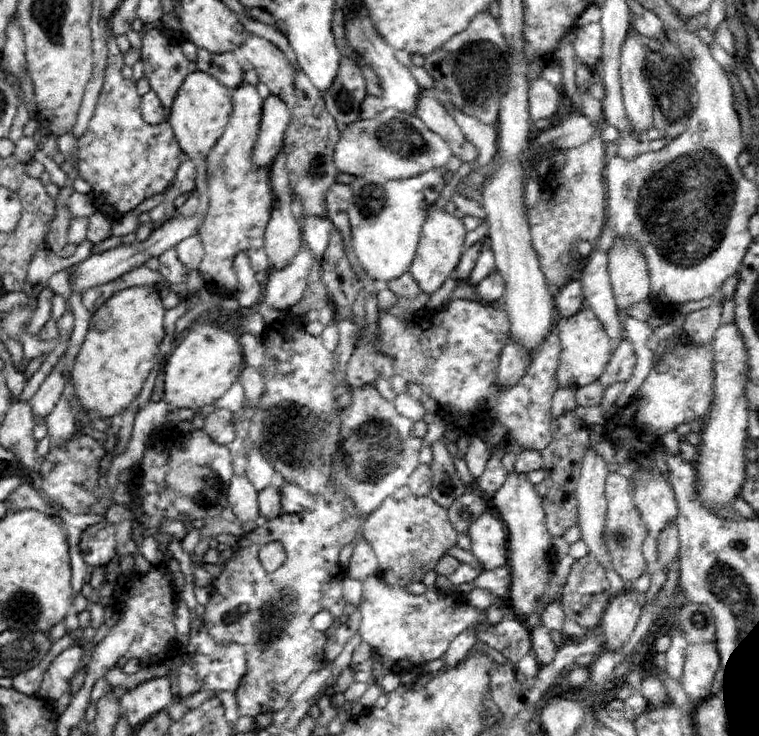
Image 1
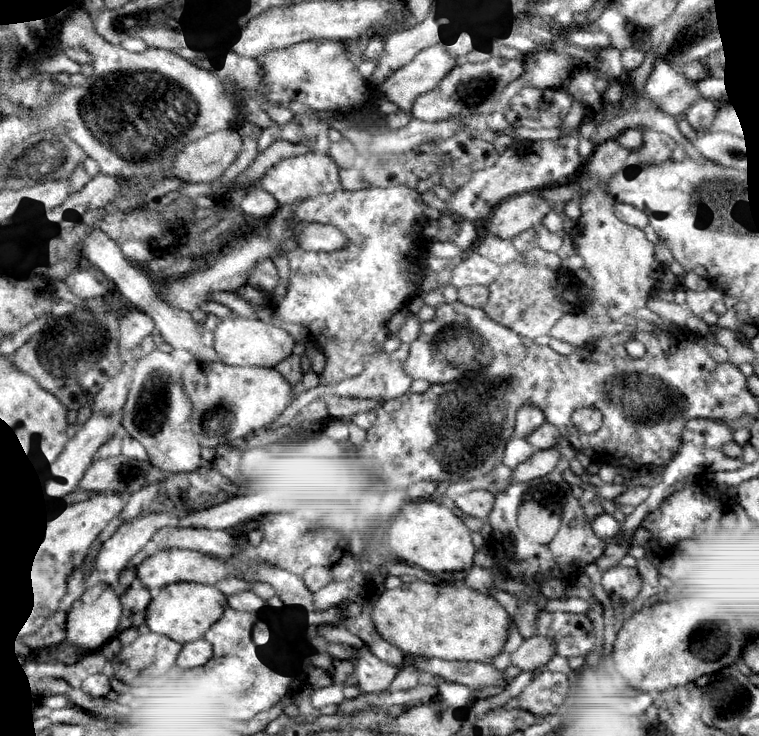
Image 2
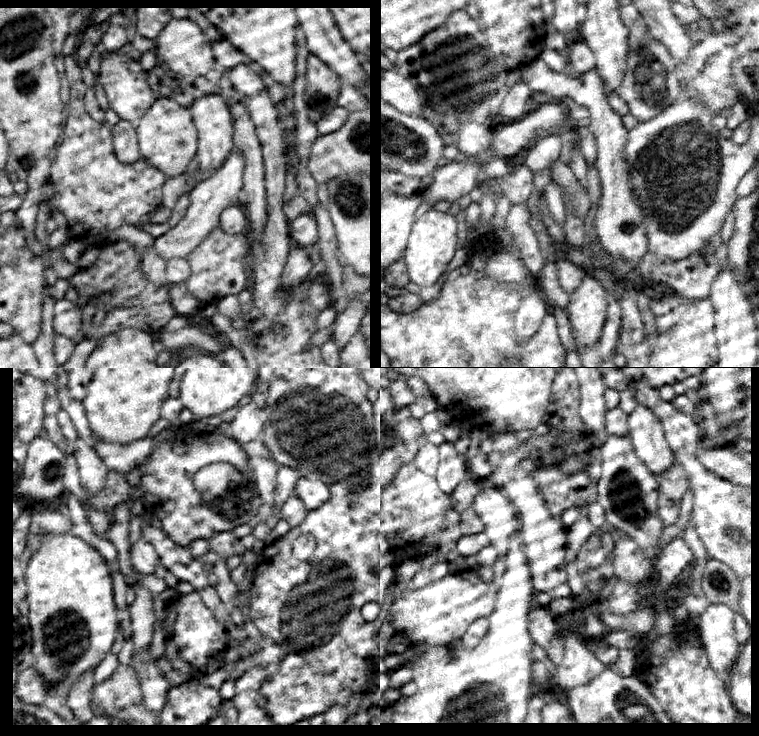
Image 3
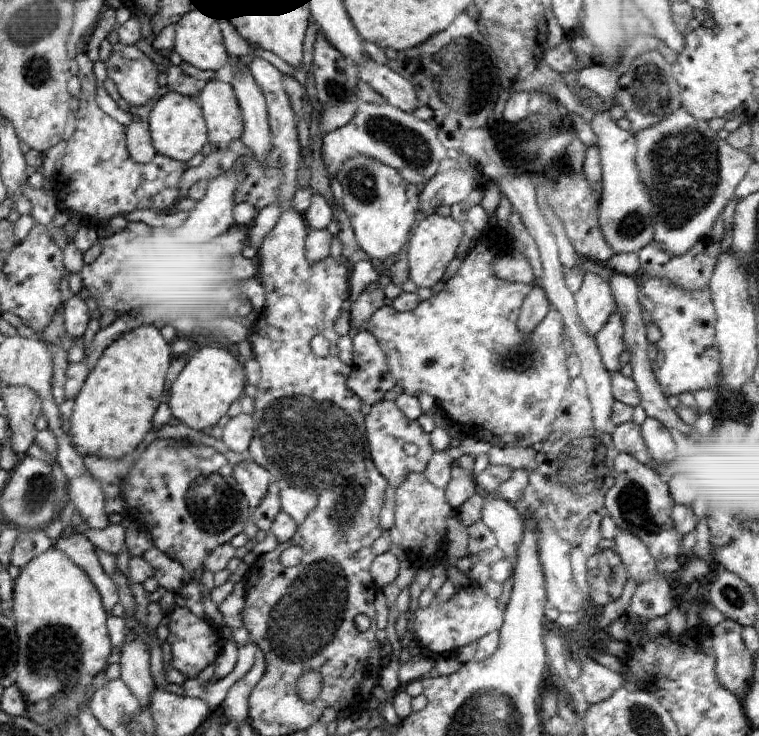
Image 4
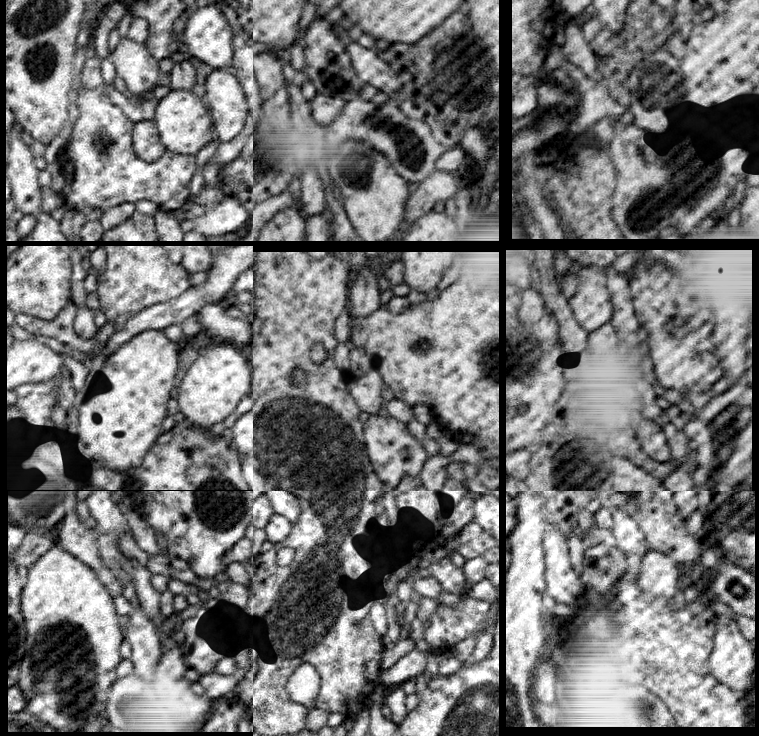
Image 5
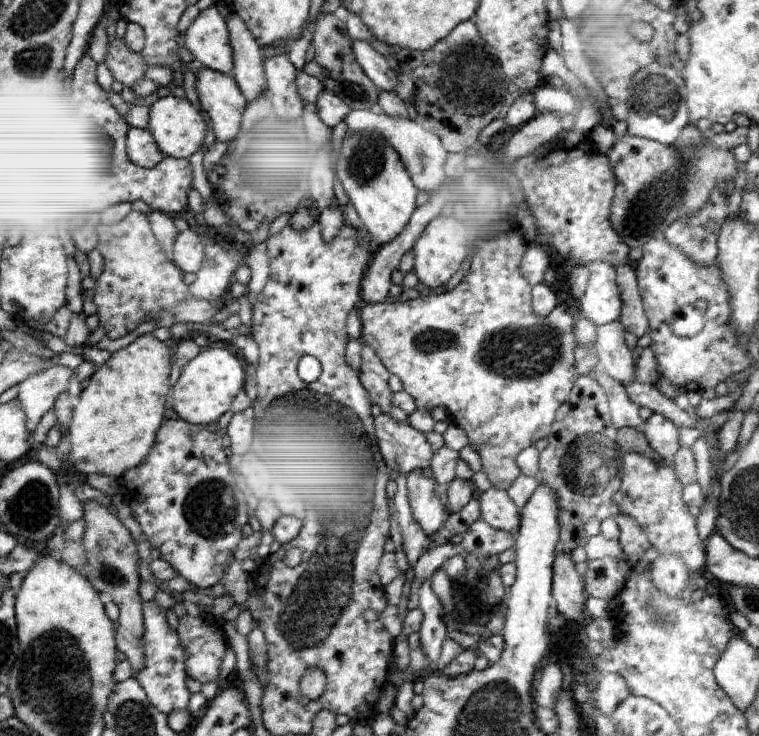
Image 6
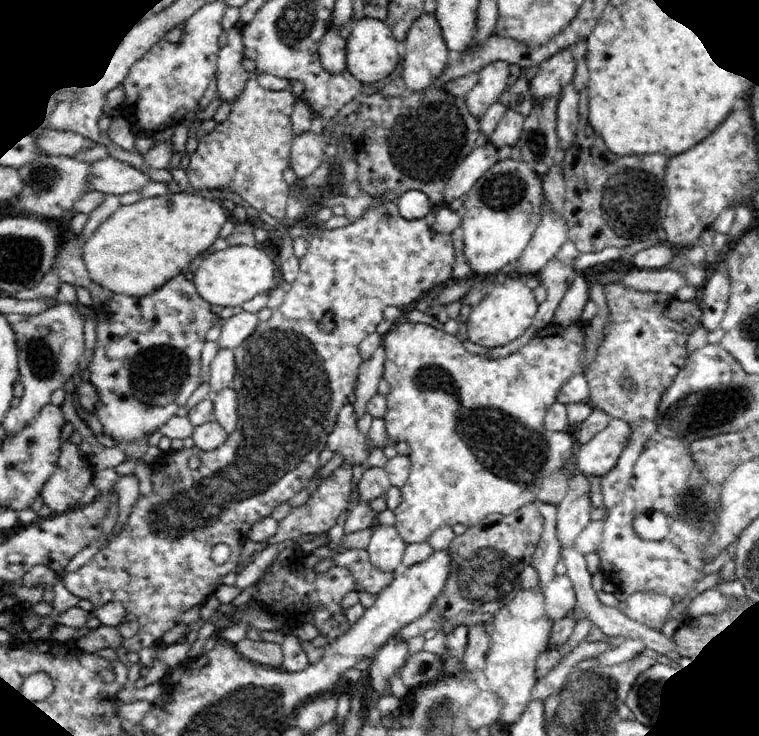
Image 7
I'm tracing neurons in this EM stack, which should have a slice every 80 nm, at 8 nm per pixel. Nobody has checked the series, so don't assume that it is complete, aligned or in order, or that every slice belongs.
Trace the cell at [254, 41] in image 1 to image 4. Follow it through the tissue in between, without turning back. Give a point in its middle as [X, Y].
[309, 434]

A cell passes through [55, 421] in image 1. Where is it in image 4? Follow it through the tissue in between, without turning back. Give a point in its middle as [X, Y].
[88, 496]

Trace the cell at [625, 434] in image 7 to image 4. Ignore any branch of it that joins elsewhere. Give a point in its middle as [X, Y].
[595, 305]

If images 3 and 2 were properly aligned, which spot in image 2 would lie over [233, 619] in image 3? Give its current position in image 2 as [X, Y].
[666, 476]

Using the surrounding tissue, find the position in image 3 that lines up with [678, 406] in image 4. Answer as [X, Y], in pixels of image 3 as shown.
[669, 393]

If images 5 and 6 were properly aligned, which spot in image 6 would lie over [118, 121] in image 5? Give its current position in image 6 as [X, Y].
[112, 125]

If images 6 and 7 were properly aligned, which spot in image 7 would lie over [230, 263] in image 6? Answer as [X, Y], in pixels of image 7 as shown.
[329, 193]

